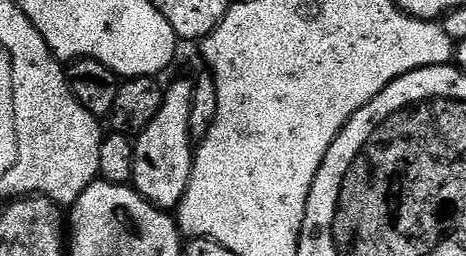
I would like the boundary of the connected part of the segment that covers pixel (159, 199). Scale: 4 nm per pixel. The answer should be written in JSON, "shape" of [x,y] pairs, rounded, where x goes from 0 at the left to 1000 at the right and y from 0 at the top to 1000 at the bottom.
{"shape":[[[382,309],[354,344],[343,441],[294,531],[288,566],[288,695],[283,727],[328,809],[365,832],[388,793],[403,738],[408,668],[416,652],[412,547],[403,504],[403,441],[412,430],[414,320]]]}

